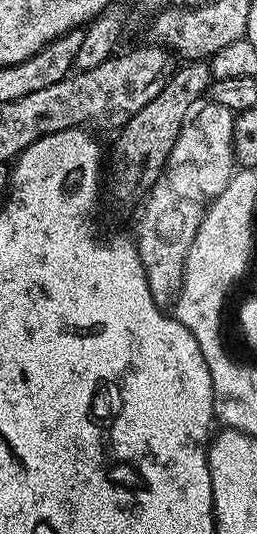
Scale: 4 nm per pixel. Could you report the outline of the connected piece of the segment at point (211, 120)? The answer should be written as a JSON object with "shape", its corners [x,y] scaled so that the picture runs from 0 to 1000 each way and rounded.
{"shape":[[[844,191],[790,193],[693,249],[685,270],[650,296],[646,322],[661,345],[700,367],[774,378],[848,369],[907,331],[914,208]]]}

